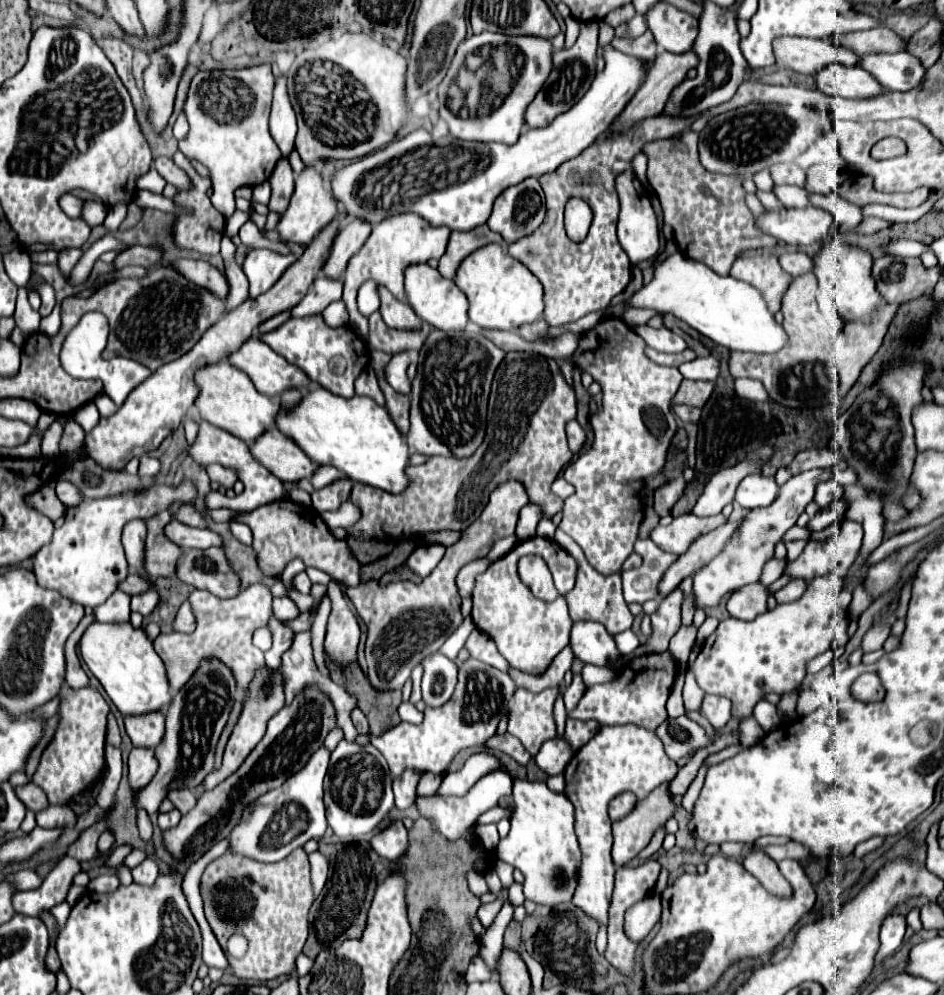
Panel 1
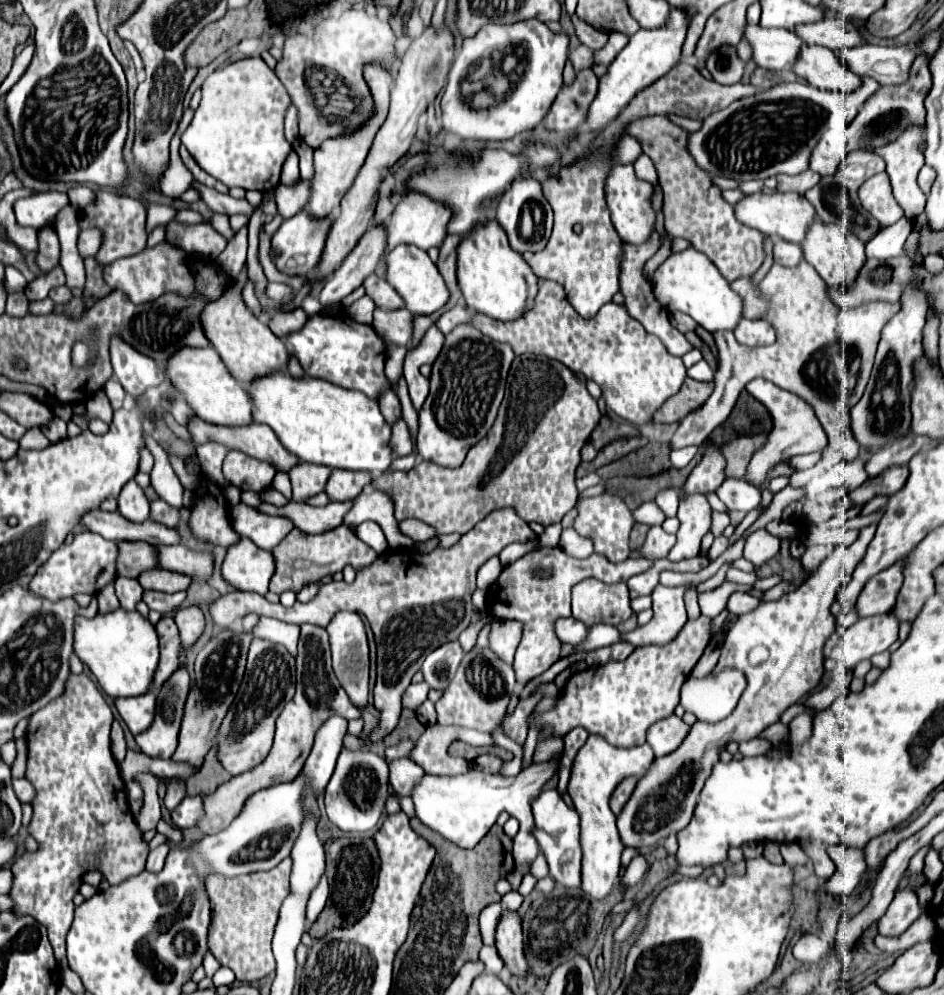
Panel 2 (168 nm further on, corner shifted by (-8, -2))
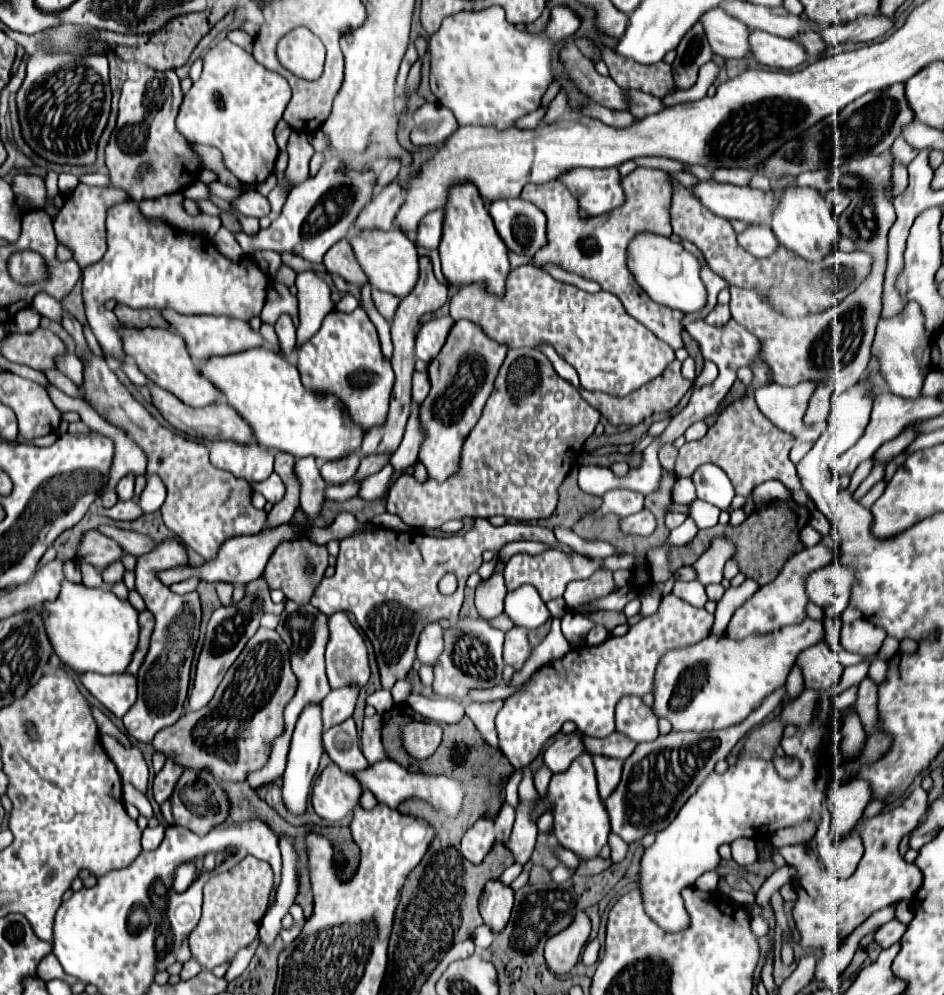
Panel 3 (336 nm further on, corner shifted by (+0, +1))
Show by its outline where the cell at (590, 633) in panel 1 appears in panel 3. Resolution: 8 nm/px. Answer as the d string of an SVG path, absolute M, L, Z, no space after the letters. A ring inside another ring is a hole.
M530 584L518 588L516 592L506 594L504 612L512 618L516 626L524 626L530 630L540 628L552 618L550 610L546 608L546 604L540 600L538 592Z

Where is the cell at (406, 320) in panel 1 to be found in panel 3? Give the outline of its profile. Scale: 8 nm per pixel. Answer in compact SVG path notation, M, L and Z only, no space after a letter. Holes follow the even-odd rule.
M346 238L338 240L324 256L324 266L328 272L342 276L346 282L356 284L356 286L364 286L370 284L368 276L364 274L364 270L360 268L354 250L350 246L350 242Z

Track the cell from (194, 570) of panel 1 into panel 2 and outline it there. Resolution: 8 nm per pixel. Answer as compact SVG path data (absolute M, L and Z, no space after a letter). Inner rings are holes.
M160 545L156 557L162 569L192 575L194 579L208 579L212 573L212 555L190 551L184 545Z

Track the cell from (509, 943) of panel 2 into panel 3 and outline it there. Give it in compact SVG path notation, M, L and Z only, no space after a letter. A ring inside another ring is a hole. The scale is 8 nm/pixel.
M490 880L480 898L480 914L484 924L490 926L494 934L502 932L510 920L510 912L514 906L514 892L500 884L498 880Z

